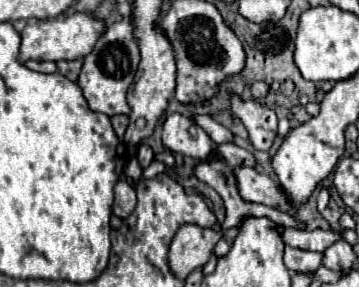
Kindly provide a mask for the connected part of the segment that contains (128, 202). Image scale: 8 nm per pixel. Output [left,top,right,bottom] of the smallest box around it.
[112,179,136,219]

